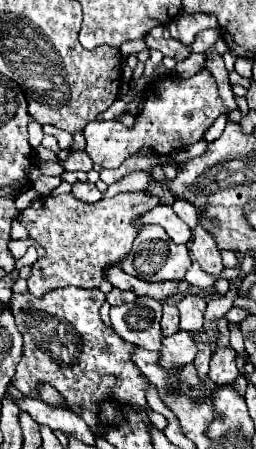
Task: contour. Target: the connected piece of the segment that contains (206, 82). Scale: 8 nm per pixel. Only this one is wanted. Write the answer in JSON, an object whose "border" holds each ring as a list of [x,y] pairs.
{"border":[[[199,70],[187,80],[181,80],[173,74],[155,78],[155,82],[151,82],[151,86],[145,90],[145,104],[141,114],[137,114],[135,128],[127,130],[115,120],[87,124],[87,154],[101,168],[119,168],[125,158],[141,148],[149,148],[155,154],[171,154],[185,144],[199,142],[221,114],[229,114],[229,108],[223,104],[217,82],[207,70]]]}

